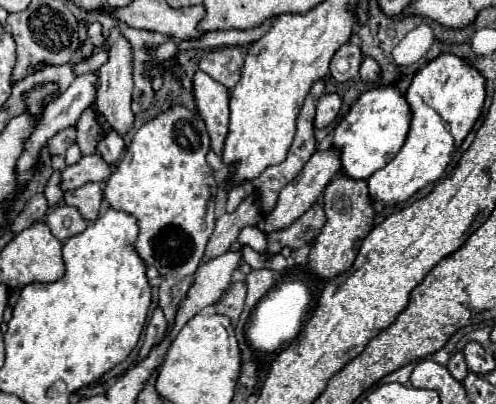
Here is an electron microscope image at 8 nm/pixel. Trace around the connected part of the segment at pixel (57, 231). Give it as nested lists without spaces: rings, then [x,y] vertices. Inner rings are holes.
[[[60,205],[52,211],[48,211],[46,215],[46,225],[50,227],[52,235],[58,241],[66,241],[78,233],[82,233],[86,229],[86,221],[82,219],[82,215],[78,213],[76,207],[68,207],[68,205]]]

